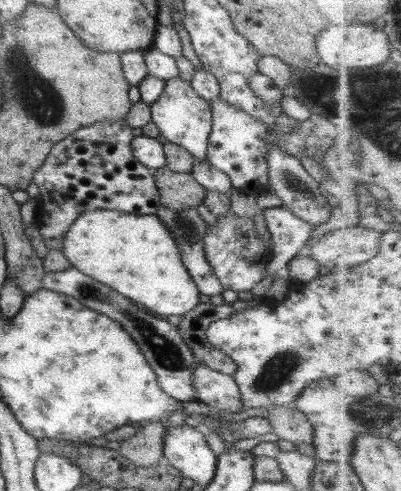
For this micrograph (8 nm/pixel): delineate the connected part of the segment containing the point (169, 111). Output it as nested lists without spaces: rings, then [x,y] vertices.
[[[178,77],[164,81],[162,94],[148,105],[150,110],[150,121],[155,124],[159,134],[170,143],[184,148],[193,155],[194,161],[205,159],[207,138],[211,126],[210,104],[207,100],[196,96],[189,82]]]

